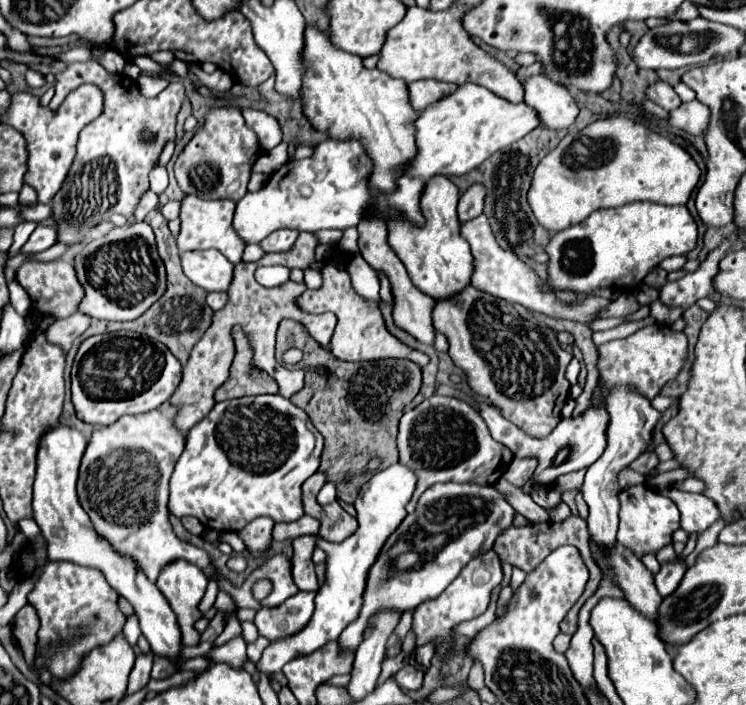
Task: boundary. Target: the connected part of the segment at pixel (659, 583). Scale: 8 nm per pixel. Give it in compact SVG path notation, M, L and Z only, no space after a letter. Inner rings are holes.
M677 556L677 560L673 562L663 562L659 572L655 574L655 586L659 594L669 596L679 586L685 572L687 572L687 564L685 564L685 558L681 556Z

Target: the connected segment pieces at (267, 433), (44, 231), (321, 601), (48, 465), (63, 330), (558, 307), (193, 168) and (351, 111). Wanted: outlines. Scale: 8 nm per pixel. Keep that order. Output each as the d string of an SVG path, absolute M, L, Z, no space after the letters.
M263 394L219 402L187 434L185 450L169 484L169 510L177 518L195 516L205 528L217 532L239 532L259 516L267 516L273 522L295 522L305 514L301 484L317 472L321 450L323 436L315 430L307 412L287 398Z
M37 226L35 232L31 234L31 238L27 240L27 244L21 250L25 254L37 254L37 252L51 248L53 244L57 244L57 230L47 228L47 226Z
M393 464L381 472L377 472L359 492L355 500L357 508L357 520L359 528L355 534L345 538L339 544L331 544L317 536L317 546L327 552L327 562L325 562L325 582L321 584L317 592L317 610L303 628L303 632L271 642L265 650L261 660L257 662L257 672L259 674L275 674L281 672L281 668L295 658L297 654L309 654L321 646L325 646L329 640L335 640L355 616L359 616L359 608L363 608L363 586L367 586L367 572L371 570L371 564L375 564L375 556L379 556L379 548L387 542L387 536L395 532L395 528L403 522L403 516L407 516L405 506L409 504L413 492L415 492L417 476L413 474L411 468L405 464Z
M57 422L55 428L51 428L49 432L45 432L39 442L37 476L35 476L35 484L33 484L33 518L39 524L43 538L47 540L49 560L67 560L67 562L73 562L79 566L99 568L105 574L107 582L123 598L127 598L133 604L135 614L141 624L141 632L149 640L155 656L167 658L169 662L173 662L177 666L177 670L207 668L209 662L201 656L181 660L181 650L183 650L181 628L179 628L175 612L167 604L161 590L153 582L149 582L145 578L145 574L139 572L127 556L119 556L111 548L111 544L93 530L93 524L91 524L87 512L81 508L81 504L77 500L77 492L75 492L79 462L85 452L85 446L87 446L87 438L79 430L73 430L61 422Z
M75 312L73 316L67 316L67 318L61 318L57 320L55 324L51 324L47 330L45 330L45 336L51 344L59 346L59 348L65 348L65 352L71 348L73 340L87 330L91 318L87 318L85 314L81 312Z
M481 214L465 224L461 224L461 236L469 242L471 246L471 254L475 258L475 272L471 278L471 286L479 288L481 292L487 292L491 296L503 298L511 304L521 304L533 311L540 312L550 317L569 319L581 322L588 326L589 320L595 318L595 314L609 304L609 300L599 298L599 296L591 296L581 302L571 305L561 303L552 292L543 292L540 288L541 282L539 276L535 276L535 272L531 272L531 268L527 268L513 252L505 252L497 246L493 232L489 228L487 218Z
M217 108L205 116L205 126L197 130L175 164L175 178L185 194L203 200L239 200L247 194L251 166L259 158L261 148L255 132L251 132L237 108Z
M317 28L305 30L305 58L307 58L307 76L303 80L303 112L309 118L309 122L317 128L327 132L335 138L357 138L367 146L367 152L371 160L375 162L375 172L371 182L381 190L393 190L395 178L399 170L407 168L411 158L415 156L415 130L413 120L417 118L417 112L409 104L407 96L407 84L403 80L395 80L385 72L379 70L365 70L361 66L361 58L347 54L339 48L335 48L325 32L317 32Z

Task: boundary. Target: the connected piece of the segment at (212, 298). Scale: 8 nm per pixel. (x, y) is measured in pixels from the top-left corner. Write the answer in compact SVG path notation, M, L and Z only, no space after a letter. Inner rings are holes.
M211 292L207 294L207 306L211 310L221 310L227 302L227 292Z

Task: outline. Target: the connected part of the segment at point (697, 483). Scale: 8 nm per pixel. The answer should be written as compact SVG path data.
M688 478L678 483L677 489L692 493L702 493L706 489L706 485L699 479Z

